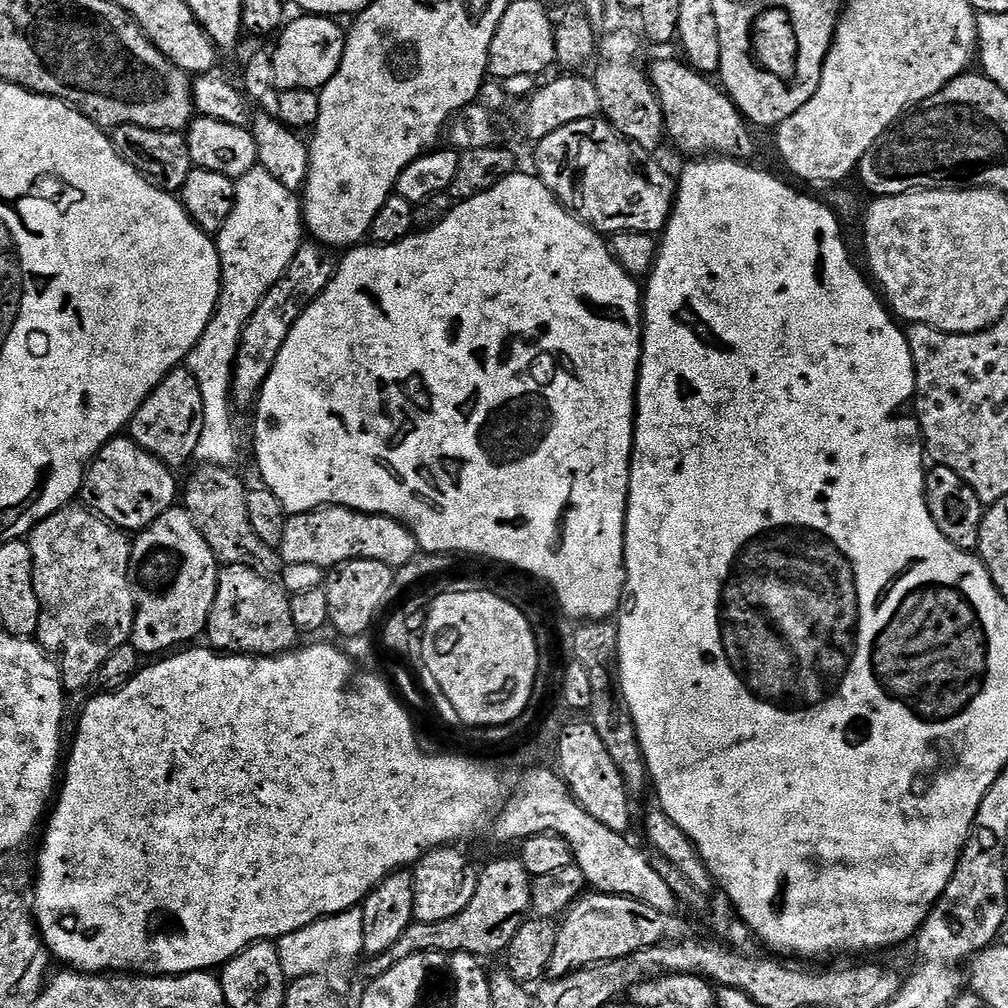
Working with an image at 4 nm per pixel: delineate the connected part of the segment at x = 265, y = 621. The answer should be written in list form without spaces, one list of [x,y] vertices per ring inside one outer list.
[[[229,564],[217,575],[216,599],[208,615],[207,643],[221,653],[242,656],[279,656],[295,649],[298,633],[294,618],[290,618],[289,602],[287,593],[263,573],[245,564]]]

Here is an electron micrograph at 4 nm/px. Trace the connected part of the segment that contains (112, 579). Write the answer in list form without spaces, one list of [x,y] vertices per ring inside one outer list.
[[[87,506],[59,508],[46,517],[30,533],[34,590],[40,603],[38,643],[60,668],[65,689],[84,688],[93,683],[102,662],[132,639],[132,623],[136,617],[136,592],[128,571],[132,557],[132,540],[127,531],[109,524],[103,516]]]

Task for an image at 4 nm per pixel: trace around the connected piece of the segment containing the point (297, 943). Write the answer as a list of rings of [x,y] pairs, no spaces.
[[[359,906],[348,908],[333,916],[323,916],[310,922],[297,932],[280,937],[276,944],[280,965],[285,979],[293,980],[306,976],[322,976],[329,982],[337,982],[352,972],[352,967],[361,959],[362,946],[362,910]]]

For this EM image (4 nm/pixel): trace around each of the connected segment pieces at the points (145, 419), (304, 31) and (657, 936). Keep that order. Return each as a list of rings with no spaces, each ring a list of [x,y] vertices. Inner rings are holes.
[[[181,366],[166,374],[162,382],[144,399],[142,406],[132,415],[126,432],[138,446],[163,462],[167,468],[179,470],[184,463],[195,457],[198,438],[202,438],[202,390],[187,367]]]
[[[304,14],[302,18],[292,19],[279,35],[277,48],[273,49],[275,68],[275,89],[310,89],[319,91],[337,72],[345,53],[347,40],[345,29],[340,28],[333,17]]]
[[[581,895],[559,921],[554,955],[550,957],[550,966],[546,973],[549,980],[569,976],[592,964],[621,960],[638,950],[653,948],[665,939],[666,918],[658,910],[654,910],[654,906],[629,896],[588,895]]]

